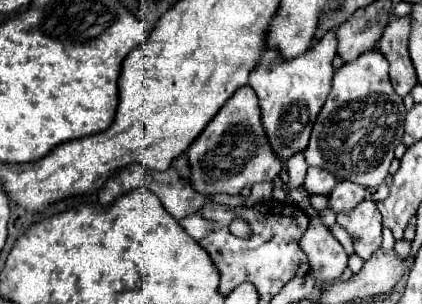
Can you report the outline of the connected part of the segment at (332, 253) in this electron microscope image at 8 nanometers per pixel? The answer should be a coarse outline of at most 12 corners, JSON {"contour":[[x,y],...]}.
{"contour":[[320,215],[310,219],[300,247],[310,275],[338,281],[348,255]]}

